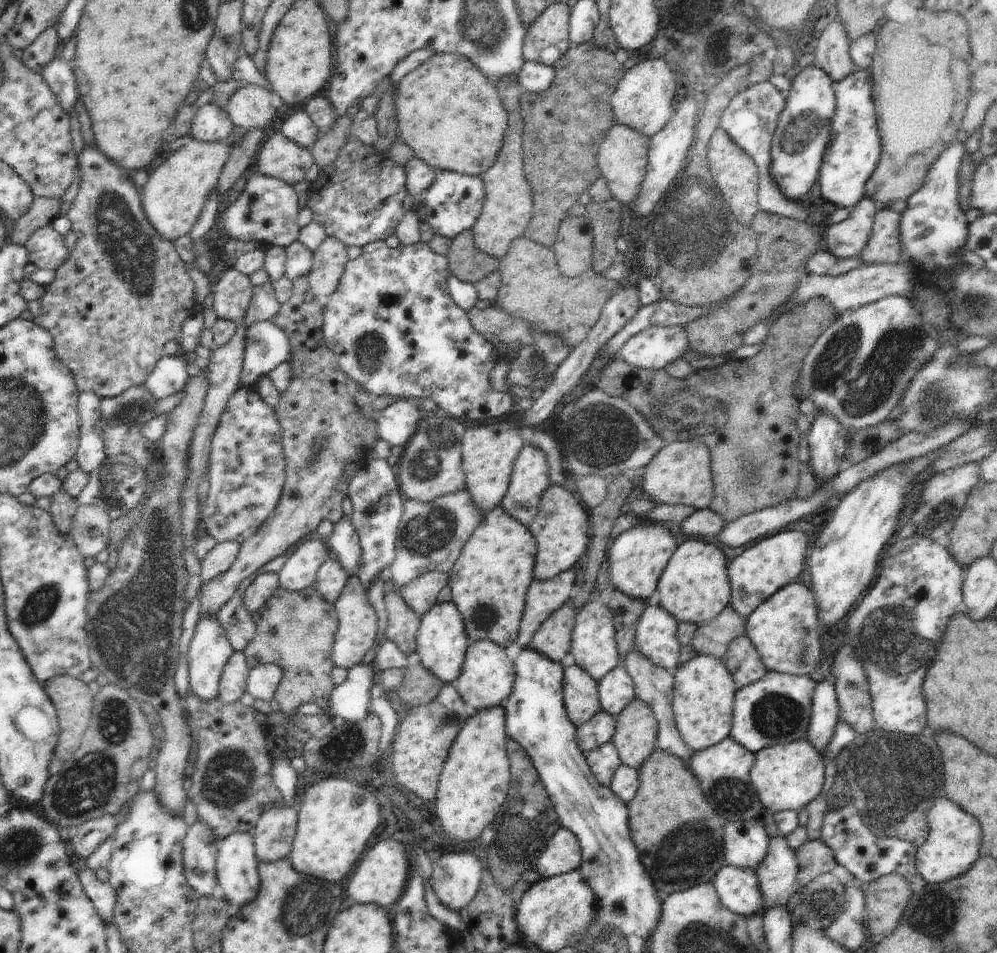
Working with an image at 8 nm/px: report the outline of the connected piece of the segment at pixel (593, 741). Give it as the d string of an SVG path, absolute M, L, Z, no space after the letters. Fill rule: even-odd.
M599 711L575 730L576 744L584 755L611 741L615 733L616 721L617 717Z

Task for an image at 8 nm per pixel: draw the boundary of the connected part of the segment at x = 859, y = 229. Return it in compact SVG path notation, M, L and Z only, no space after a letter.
M870 197L860 199L848 218L829 227L823 242L827 250L841 261L858 257L870 238L878 209L879 205Z

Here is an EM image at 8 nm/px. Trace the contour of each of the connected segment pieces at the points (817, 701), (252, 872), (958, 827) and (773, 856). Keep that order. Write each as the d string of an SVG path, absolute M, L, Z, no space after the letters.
M827 679L817 683L811 709L811 719L806 738L812 743L812 746L824 756L828 743L835 737L836 725L840 720L839 702L835 691L835 684L832 684L832 682L829 682Z
M236 831L228 838L217 844L219 851L217 852L215 867L217 870L217 883L222 892L224 892L224 899L229 904L234 904L238 908L246 906L250 901L256 898L261 883L259 877L258 862L254 848L253 832L240 833Z
M946 796L938 797L926 816L929 835L916 853L917 871L921 878L927 883L940 884L966 874L980 857L981 822Z
M780 834L770 839L764 860L756 868L763 894L763 910L786 905L794 894L792 886L797 879L799 864L787 837Z

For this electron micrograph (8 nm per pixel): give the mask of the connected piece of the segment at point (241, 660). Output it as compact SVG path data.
M234 651L221 674L218 696L225 703L236 702L245 692L250 671L244 651Z

